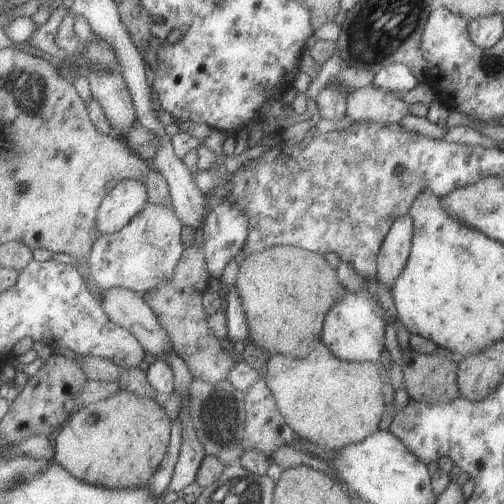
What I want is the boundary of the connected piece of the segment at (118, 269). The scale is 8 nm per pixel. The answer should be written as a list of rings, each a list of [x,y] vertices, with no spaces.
[[[148,203],[147,208],[131,220],[123,230],[115,234],[101,234],[99,240],[95,242],[91,256],[89,256],[89,281],[92,286],[98,287],[100,290],[109,290],[109,288],[129,288],[139,293],[146,293],[153,288],[159,288],[163,283],[169,281],[175,276],[177,266],[183,258],[185,252],[185,244],[181,240],[181,232],[183,232],[183,222],[173,204],[151,204]]]

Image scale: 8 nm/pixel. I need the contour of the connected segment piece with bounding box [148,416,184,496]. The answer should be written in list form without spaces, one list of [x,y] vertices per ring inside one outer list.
[[[180,416],[173,422],[171,446],[167,450],[167,456],[163,458],[159,472],[155,474],[149,487],[149,496],[163,496],[167,493],[169,485],[175,476],[175,469],[179,464],[180,449],[184,441],[183,422]]]

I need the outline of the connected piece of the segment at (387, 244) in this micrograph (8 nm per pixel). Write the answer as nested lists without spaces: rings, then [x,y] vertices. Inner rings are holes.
[[[409,214],[395,222],[383,242],[376,276],[389,293],[393,290],[397,278],[405,272],[405,266],[411,258],[414,236],[415,221]]]

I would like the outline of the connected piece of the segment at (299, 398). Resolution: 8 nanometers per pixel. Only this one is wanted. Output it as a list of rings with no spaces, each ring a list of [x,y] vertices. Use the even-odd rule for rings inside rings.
[[[322,340],[311,342],[309,358],[299,359],[276,352],[266,356],[264,363],[264,379],[273,390],[279,410],[285,416],[287,424],[294,428],[300,437],[319,444],[326,450],[341,450],[349,444],[357,444],[379,431],[383,414],[385,414],[385,398],[383,398],[383,380],[381,380],[379,364],[371,361],[349,362],[335,356]]]

